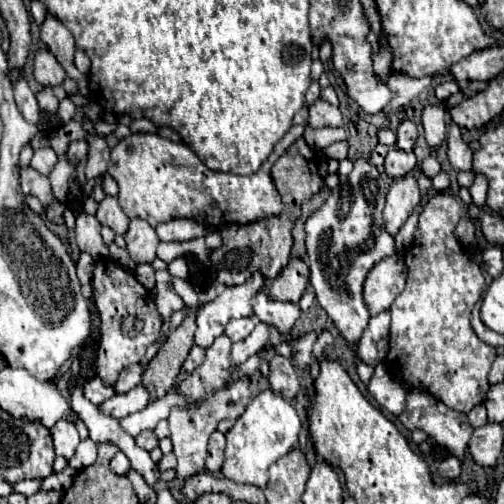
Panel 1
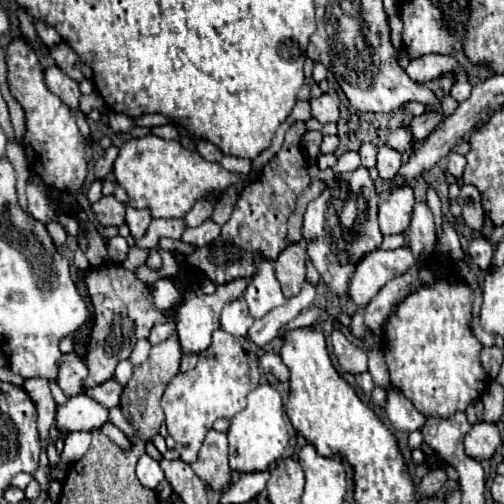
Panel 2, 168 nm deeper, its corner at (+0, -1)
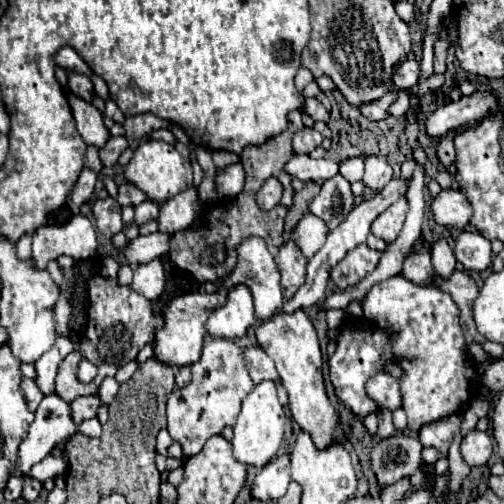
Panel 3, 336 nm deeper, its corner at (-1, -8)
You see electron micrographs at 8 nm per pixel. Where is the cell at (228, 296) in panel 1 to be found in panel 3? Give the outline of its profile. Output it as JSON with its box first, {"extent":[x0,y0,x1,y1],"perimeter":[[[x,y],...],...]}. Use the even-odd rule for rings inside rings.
{"extent":[155,294,227,366],"perimeter":[[[183,294],[179,298],[175,298],[165,312],[165,326],[161,330],[157,330],[155,336],[155,358],[169,364],[169,366],[189,366],[193,362],[197,362],[201,358],[201,348],[203,348],[203,340],[207,336],[207,328],[205,322],[209,318],[209,314],[223,306],[227,302],[225,294]]]}

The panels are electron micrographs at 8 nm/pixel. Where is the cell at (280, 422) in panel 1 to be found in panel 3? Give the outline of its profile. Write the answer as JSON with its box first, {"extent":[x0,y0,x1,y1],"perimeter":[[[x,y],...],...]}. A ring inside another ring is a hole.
{"extent":[231,380,287,468],"perimeter":[[[263,380],[243,400],[241,414],[237,418],[237,424],[233,426],[233,432],[235,432],[233,440],[231,440],[231,444],[233,444],[233,458],[237,462],[241,462],[241,464],[263,468],[267,462],[273,460],[273,456],[277,456],[277,452],[279,452],[279,448],[283,444],[285,424],[287,424],[287,416],[285,416],[283,406],[277,400],[275,384],[271,380]]]}

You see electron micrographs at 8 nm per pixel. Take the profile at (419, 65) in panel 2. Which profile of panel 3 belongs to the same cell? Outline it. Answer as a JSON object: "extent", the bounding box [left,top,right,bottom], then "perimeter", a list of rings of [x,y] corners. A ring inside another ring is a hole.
{"extent":[393,60,421,88],"perimeter":[[[407,60],[397,66],[397,72],[393,74],[393,86],[395,88],[411,88],[417,84],[421,76],[421,66],[415,60]]]}

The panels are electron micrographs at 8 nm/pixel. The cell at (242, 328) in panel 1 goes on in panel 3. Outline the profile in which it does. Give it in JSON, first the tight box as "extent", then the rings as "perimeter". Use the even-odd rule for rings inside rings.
{"extent":[207,286,255,338],"perimeter":[[[237,286],[227,292],[227,304],[213,310],[207,320],[207,332],[213,338],[241,338],[255,324],[253,298],[249,288]]]}

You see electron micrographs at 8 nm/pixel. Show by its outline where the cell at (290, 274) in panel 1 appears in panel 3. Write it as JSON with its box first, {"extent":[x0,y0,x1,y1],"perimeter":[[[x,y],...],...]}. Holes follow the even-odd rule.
{"extent":[275,240,307,300],"perimeter":[[[289,240],[279,248],[275,262],[277,262],[277,268],[281,272],[283,298],[289,300],[299,290],[299,286],[305,282],[307,258],[301,254],[299,246],[293,240]]]}

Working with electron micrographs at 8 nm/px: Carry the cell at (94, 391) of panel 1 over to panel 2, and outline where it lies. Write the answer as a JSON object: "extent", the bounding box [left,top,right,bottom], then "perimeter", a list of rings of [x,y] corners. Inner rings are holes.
{"extent":[56,353,88,397],"perimeter":[[[62,353],[56,383],[64,391],[64,395],[72,397],[72,395],[82,393],[84,391],[82,381],[84,381],[86,375],[88,375],[88,369],[76,353]]]}

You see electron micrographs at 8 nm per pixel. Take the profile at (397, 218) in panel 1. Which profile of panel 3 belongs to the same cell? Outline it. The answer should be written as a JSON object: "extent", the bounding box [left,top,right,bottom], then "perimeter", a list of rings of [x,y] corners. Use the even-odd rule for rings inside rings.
{"extent":[371,196,409,244],"perimeter":[[[403,196],[403,198],[397,200],[393,206],[389,206],[383,214],[377,216],[377,220],[375,220],[373,226],[371,226],[373,236],[383,238],[387,244],[391,244],[391,242],[399,236],[399,232],[401,232],[401,228],[403,228],[407,210],[409,210],[409,202],[407,202],[407,198]]]}

